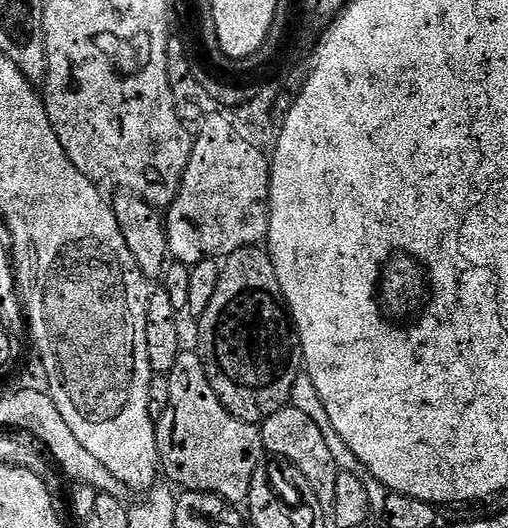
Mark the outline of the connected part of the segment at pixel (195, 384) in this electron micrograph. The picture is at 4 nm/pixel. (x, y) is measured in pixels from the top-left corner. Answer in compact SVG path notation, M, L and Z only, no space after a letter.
M180 353L166 382L167 407L164 408L163 415L158 415L155 428L162 473L166 477L168 474L176 487L183 486L179 488L184 491L200 490L206 494L215 494L232 504L246 503L249 488L253 484L253 472L257 472L265 462L262 429L254 422L246 422L233 416L223 407L198 353Z

